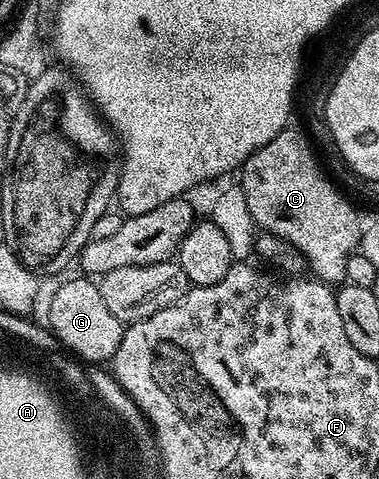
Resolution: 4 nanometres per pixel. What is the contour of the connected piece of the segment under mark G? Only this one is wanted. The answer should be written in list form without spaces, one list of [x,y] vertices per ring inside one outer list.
[[[88,277],[73,278],[65,282],[53,294],[49,302],[48,329],[54,339],[66,346],[70,355],[85,364],[105,364],[119,348],[123,324],[107,308],[101,295],[101,287]]]

